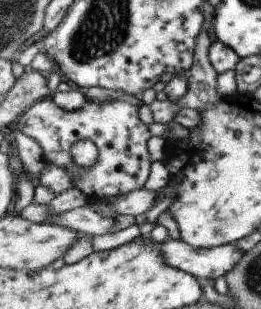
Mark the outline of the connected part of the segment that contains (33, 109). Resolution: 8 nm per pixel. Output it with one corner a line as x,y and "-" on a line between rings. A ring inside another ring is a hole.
53,97
39,100
32,105
20,118
19,128
29,137
36,139
43,148
47,165
57,166
68,170
72,174
72,182
80,189
90,201
103,201
110,197
122,196
132,191
145,187
151,173
151,153
147,149
147,143
151,139
150,127
141,121
140,107
129,101
113,100
107,103
86,101
78,110
63,109
-
81,140
93,140
100,149
98,162
92,168
82,168
74,162
72,147

